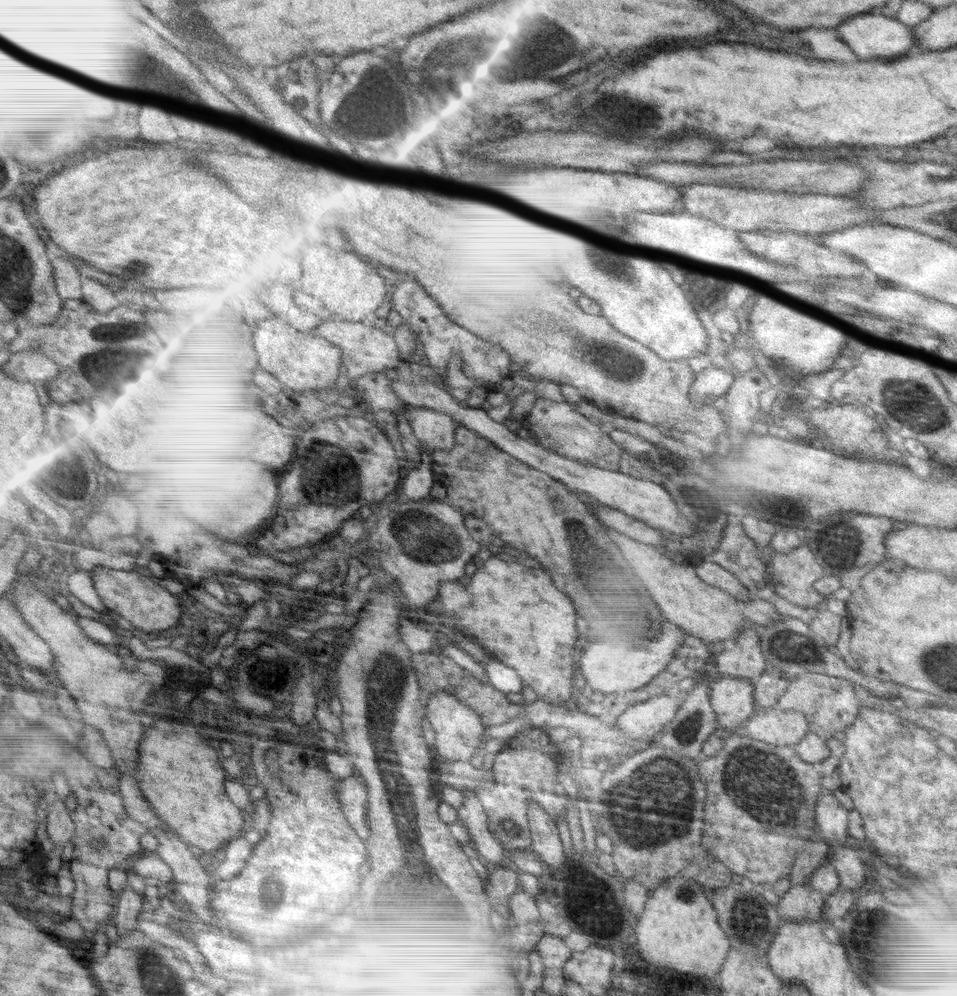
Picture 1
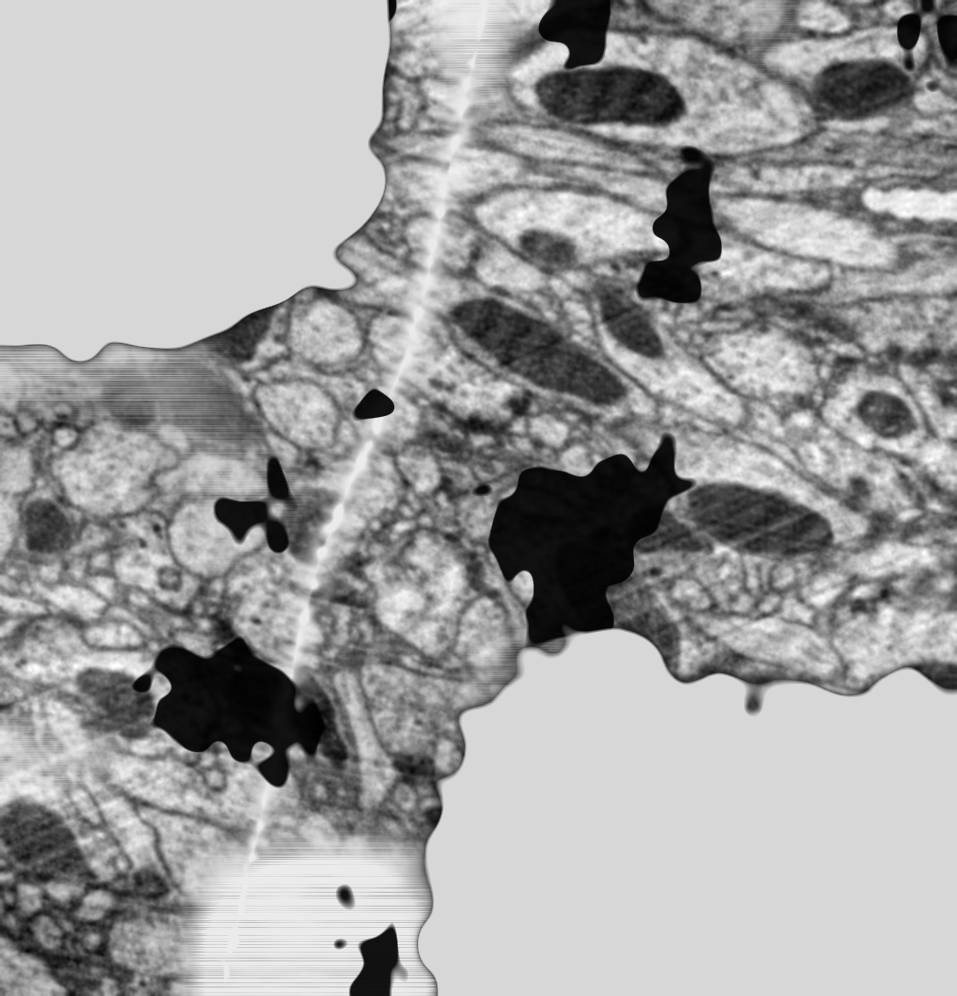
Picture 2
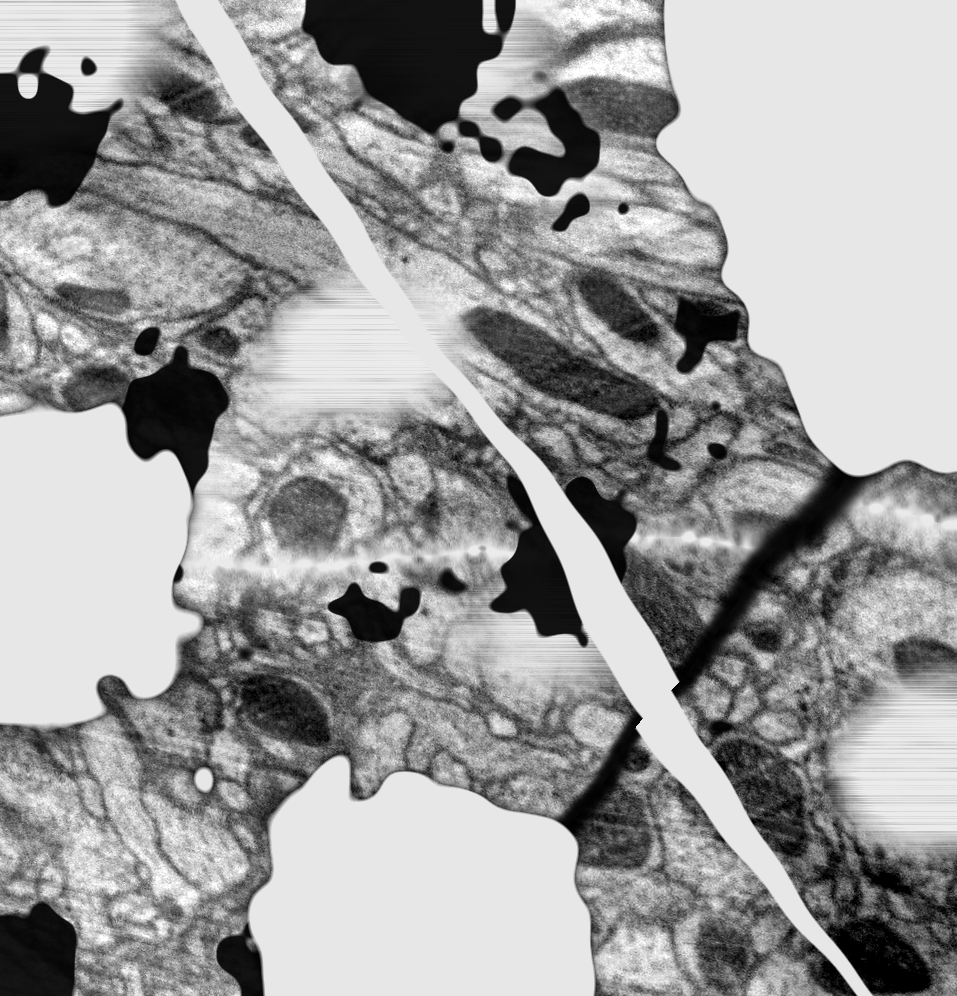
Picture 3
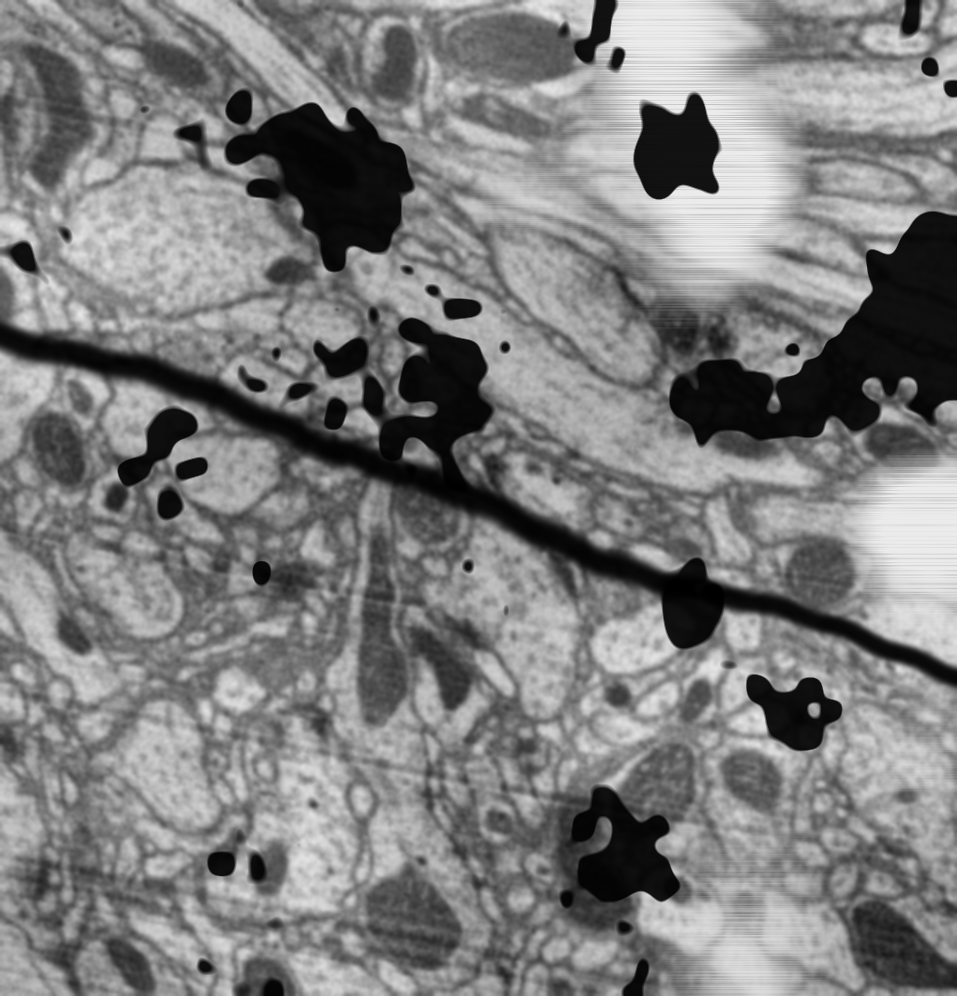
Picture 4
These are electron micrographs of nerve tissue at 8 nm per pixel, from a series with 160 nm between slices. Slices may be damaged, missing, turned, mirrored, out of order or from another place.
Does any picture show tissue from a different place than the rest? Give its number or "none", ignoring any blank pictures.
none

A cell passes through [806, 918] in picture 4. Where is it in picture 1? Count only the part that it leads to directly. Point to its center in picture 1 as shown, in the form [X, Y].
[811, 953]

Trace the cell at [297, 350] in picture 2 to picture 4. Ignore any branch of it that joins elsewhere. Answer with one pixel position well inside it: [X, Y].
[316, 326]

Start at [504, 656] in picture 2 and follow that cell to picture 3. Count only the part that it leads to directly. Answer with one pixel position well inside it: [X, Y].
[463, 644]

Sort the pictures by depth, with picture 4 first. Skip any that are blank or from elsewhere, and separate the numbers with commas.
4, 1, 3, 2

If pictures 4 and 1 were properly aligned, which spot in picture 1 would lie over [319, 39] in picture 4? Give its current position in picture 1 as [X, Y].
[303, 68]

